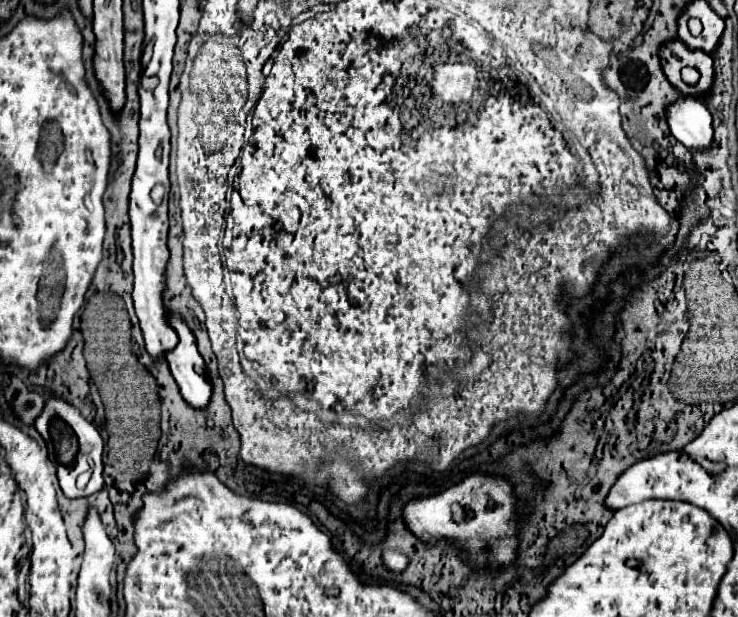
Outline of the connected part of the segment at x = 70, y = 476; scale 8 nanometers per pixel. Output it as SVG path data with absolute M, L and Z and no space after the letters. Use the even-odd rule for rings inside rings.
M49 399L45 403L45 409L43 413L37 417L35 421L35 427L37 431L41 433L41 437L45 439L47 443L47 451L49 451L49 459L55 463L57 467L57 477L59 477L59 485L61 485L61 491L67 499L77 499L77 497L89 497L89 495L95 495L103 489L103 439L99 435L99 431L95 429L93 423L85 421L81 417L81 413L67 405L63 399ZM93 469L93 477L87 485L85 491L79 491L75 487L75 481L77 477L83 473L83 471L89 471Z

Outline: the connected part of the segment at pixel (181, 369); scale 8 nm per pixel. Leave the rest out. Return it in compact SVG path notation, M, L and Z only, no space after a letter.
M169 315L169 323L179 335L177 347L165 355L169 369L181 389L183 399L193 409L205 409L211 403L213 387L207 377L203 357L197 351L195 335L189 331L189 327L179 315Z

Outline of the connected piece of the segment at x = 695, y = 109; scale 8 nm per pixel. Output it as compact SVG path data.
M681 97L675 105L667 107L669 129L677 141L691 151L709 151L713 139L713 117L699 99Z

